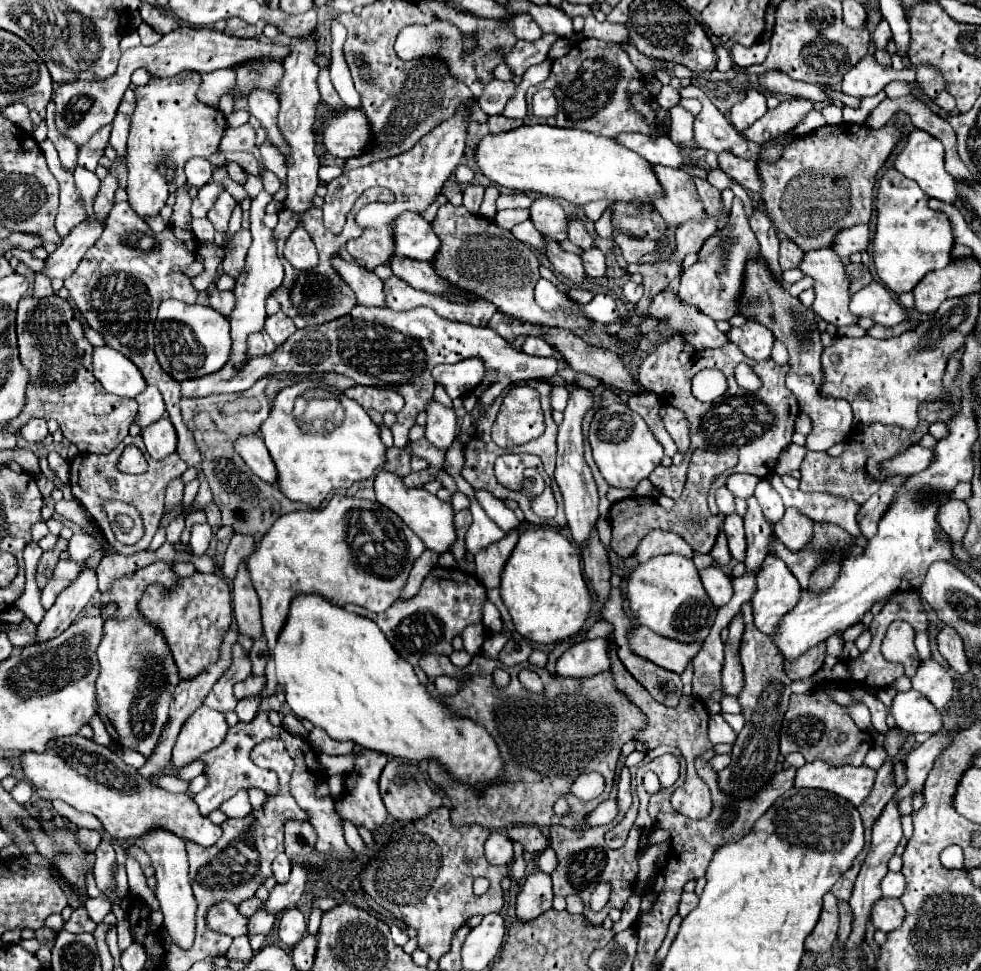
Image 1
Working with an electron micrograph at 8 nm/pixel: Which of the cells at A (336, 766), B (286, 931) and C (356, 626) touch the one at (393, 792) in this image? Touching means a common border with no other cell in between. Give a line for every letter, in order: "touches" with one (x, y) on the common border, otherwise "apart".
A: apart
B: apart
C: touches (405, 759)

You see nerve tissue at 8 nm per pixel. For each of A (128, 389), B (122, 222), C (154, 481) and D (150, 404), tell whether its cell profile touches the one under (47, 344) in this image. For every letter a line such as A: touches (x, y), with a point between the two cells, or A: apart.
A: touches (101, 383)
B: touches (78, 314)
C: touches (116, 446)
D: touches (137, 408)

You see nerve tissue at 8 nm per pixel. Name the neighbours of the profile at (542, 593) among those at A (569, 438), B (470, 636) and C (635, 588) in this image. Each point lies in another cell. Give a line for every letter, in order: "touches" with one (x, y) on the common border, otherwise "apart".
A: touches (573, 543)
B: apart
C: apart

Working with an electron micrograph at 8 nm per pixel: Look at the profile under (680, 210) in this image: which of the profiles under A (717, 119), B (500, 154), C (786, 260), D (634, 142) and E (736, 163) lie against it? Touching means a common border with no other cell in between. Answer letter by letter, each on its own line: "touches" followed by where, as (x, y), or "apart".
A: apart
B: touches (659, 184)
C: apart
D: touches (666, 165)
E: apart

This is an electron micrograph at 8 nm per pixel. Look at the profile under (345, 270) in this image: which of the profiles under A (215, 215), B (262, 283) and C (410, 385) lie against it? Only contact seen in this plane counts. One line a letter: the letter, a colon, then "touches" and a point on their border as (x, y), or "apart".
A: apart
B: apart
C: touches (370, 305)

